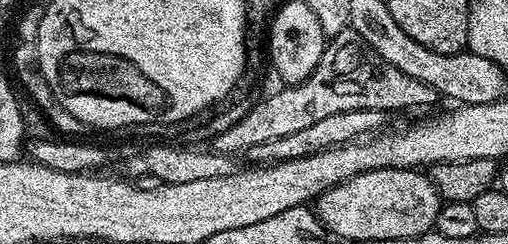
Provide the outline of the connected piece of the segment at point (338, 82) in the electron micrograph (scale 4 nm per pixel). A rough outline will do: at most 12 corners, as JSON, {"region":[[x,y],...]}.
{"region":[[361,34],[326,41],[307,81],[252,103],[214,151],[241,154],[332,114],[441,100]]}

